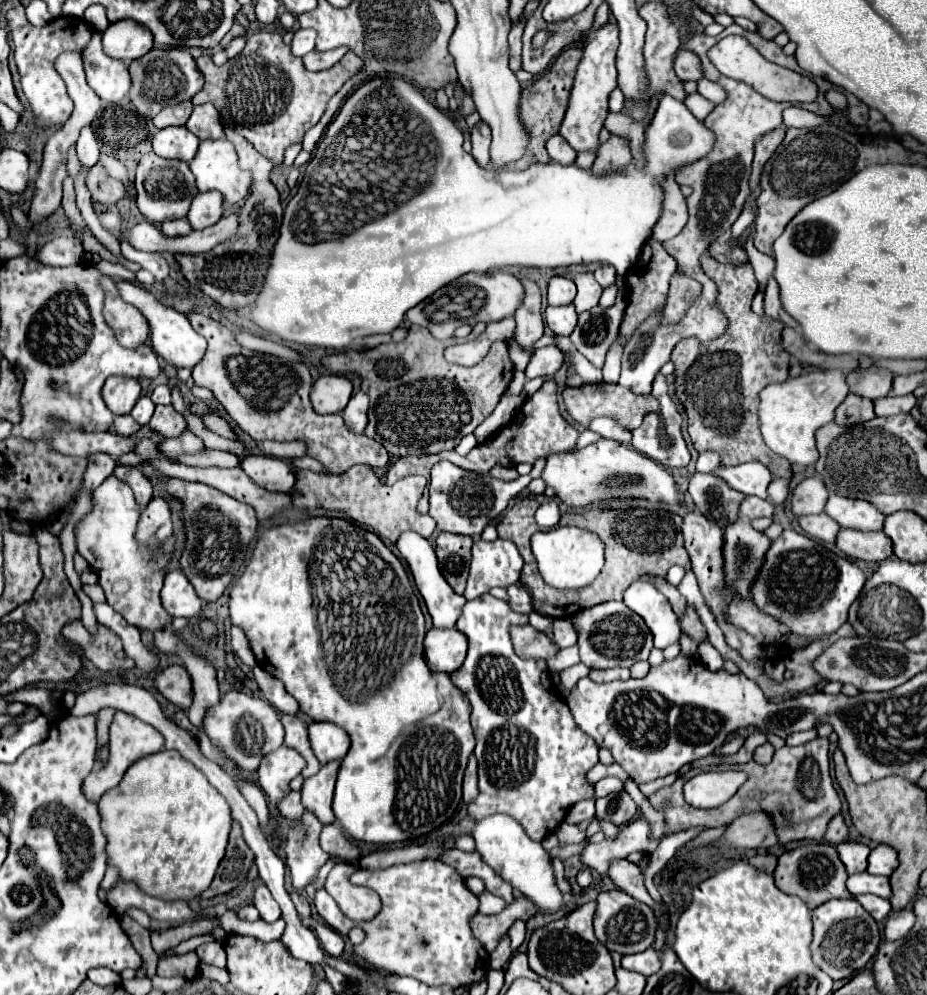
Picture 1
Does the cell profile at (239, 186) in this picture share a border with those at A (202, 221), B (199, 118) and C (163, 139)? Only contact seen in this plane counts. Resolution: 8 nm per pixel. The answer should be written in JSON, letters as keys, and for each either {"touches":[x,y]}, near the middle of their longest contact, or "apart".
{"A":{"touches":[217,191]},"B":{"touches":[212,139]},"C":{"touches":[195,152]}}

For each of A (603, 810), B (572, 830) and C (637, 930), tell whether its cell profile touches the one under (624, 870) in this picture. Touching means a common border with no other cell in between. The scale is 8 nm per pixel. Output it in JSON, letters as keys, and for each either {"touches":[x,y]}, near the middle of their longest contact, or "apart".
{"A":"apart","B":"apart","C":{"touches":[640,901]}}

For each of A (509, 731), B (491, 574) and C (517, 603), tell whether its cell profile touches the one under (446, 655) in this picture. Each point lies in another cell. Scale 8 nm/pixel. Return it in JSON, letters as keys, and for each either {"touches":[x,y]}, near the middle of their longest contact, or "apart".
{"A":{"touches":[466,651]},"B":"apart","C":"apart"}

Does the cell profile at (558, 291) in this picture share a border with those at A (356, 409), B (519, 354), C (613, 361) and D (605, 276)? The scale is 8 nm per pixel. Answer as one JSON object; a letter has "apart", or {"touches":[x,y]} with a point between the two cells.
{"A":"apart","B":"apart","C":"apart","D":"apart"}

